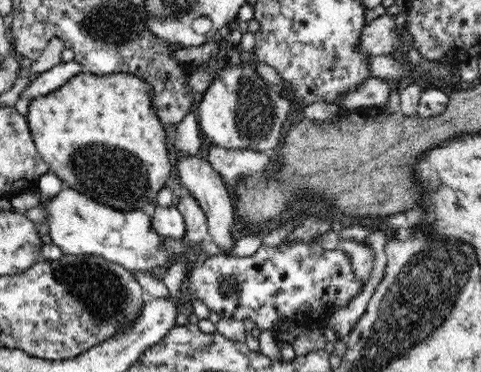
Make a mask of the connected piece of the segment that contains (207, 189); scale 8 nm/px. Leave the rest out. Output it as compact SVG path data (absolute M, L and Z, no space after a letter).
M179 155L173 168L178 172L182 187L197 201L197 204L205 213L209 239L221 249L221 252L227 258L231 258L233 248L237 242L237 240L233 240L231 235L231 226L233 227L235 224L237 216L222 176L207 161L203 161L197 155Z

